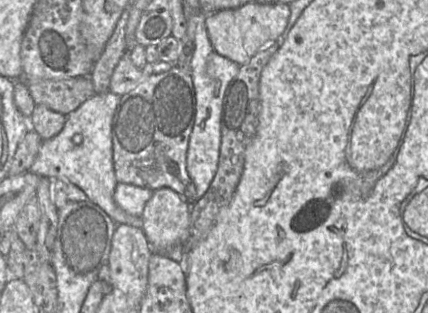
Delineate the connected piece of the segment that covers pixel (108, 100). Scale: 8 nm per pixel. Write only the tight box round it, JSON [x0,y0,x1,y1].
[29,91,142,228]

